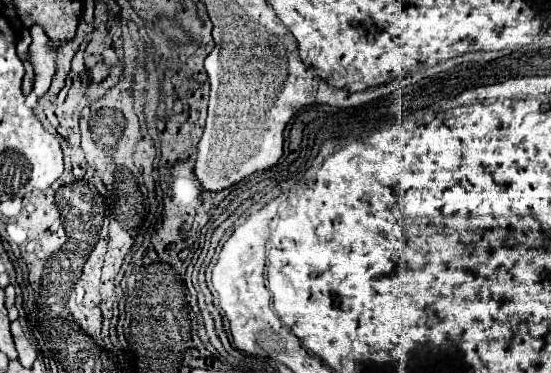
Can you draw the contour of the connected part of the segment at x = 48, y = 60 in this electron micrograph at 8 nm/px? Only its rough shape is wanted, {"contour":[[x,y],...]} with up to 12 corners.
{"contour":[[36,25],[30,61],[34,91],[42,97],[56,73],[58,49]]}

